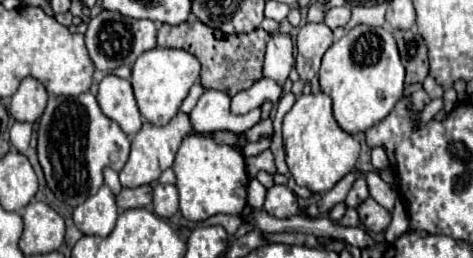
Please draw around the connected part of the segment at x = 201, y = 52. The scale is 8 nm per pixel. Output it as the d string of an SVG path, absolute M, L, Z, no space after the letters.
M195 17L181 25L161 25L161 29L157 31L157 45L183 49L199 59L201 85L205 89L217 89L231 97L235 97L239 91L249 89L259 79L263 79L265 39L269 39L269 33L265 33L263 29L255 29L243 35L227 35L223 31L203 25Z

